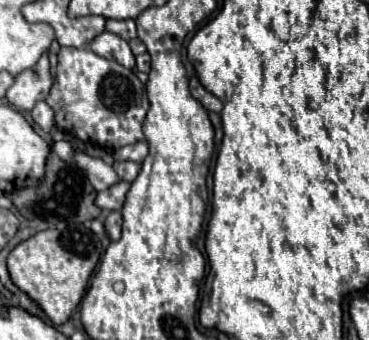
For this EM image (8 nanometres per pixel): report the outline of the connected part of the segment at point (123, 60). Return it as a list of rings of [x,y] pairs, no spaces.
[[[109,31],[101,33],[97,39],[93,39],[91,49],[105,59],[113,59],[113,61],[121,63],[123,67],[135,69],[135,55],[131,53],[129,43],[115,33],[109,33]]]

